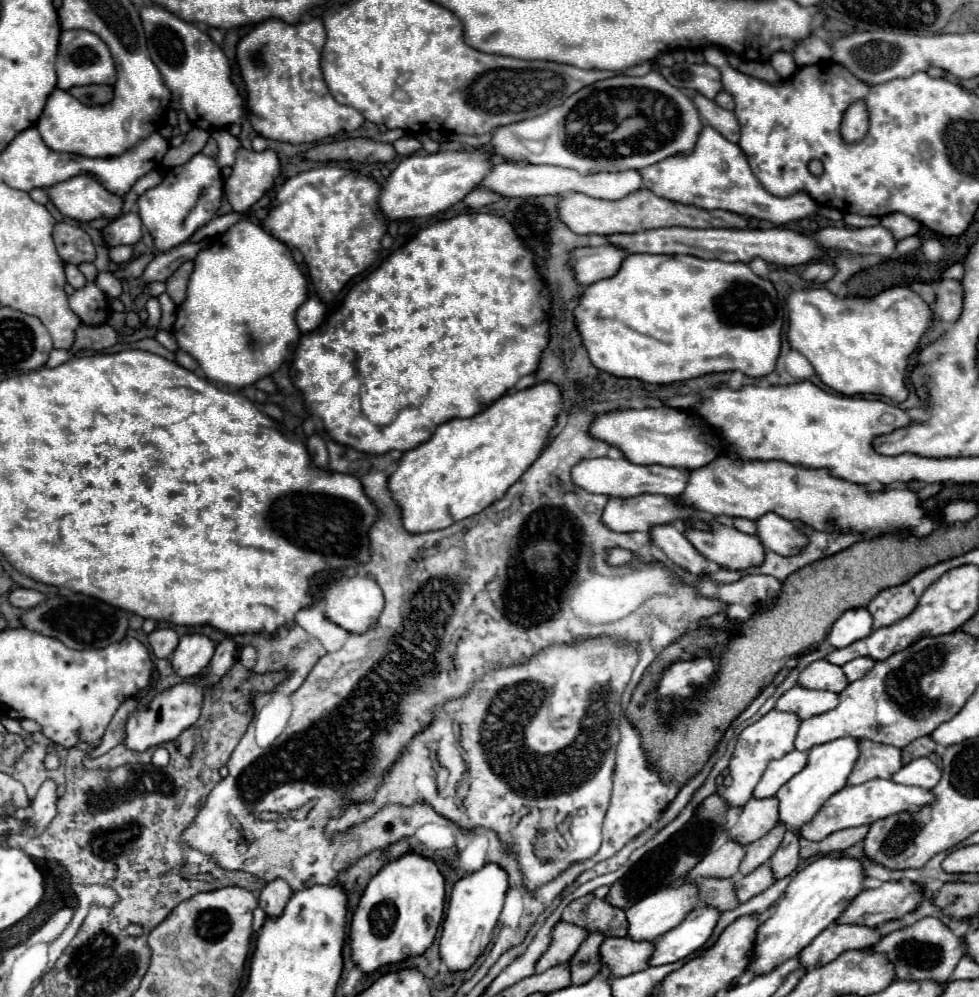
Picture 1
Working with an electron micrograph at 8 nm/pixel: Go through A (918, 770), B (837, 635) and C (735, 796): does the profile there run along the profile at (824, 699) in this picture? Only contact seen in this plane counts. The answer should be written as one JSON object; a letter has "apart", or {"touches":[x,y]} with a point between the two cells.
{"A":"apart","B":"apart","C":{"touches":[787,712]}}

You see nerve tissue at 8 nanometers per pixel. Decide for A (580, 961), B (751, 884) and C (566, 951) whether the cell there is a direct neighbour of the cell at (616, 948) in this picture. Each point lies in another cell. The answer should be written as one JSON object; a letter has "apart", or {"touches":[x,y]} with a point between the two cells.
{"A":{"touches":[598,953]},"B":"apart","C":"apart"}

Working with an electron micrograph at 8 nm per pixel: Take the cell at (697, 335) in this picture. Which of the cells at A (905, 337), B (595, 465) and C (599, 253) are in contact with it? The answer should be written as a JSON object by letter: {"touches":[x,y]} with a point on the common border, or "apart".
{"A":{"touches":[785,308]},"B":"apart","C":{"touches":[612,275]}}

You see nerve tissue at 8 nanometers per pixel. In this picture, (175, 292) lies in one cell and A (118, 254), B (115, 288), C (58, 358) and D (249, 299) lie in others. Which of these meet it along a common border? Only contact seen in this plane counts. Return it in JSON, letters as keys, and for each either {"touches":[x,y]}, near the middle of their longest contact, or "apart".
{"A":"apart","B":"apart","C":"apart","D":{"touches":[187,285]}}

